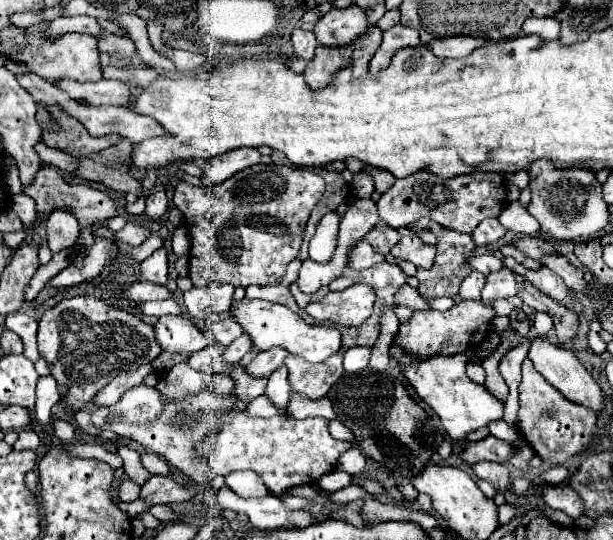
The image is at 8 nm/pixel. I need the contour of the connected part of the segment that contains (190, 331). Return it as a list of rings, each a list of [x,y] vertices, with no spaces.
[[[183,315],[161,317],[155,325],[155,337],[163,349],[175,353],[195,353],[211,343],[209,337],[199,331],[191,319],[185,319]]]

